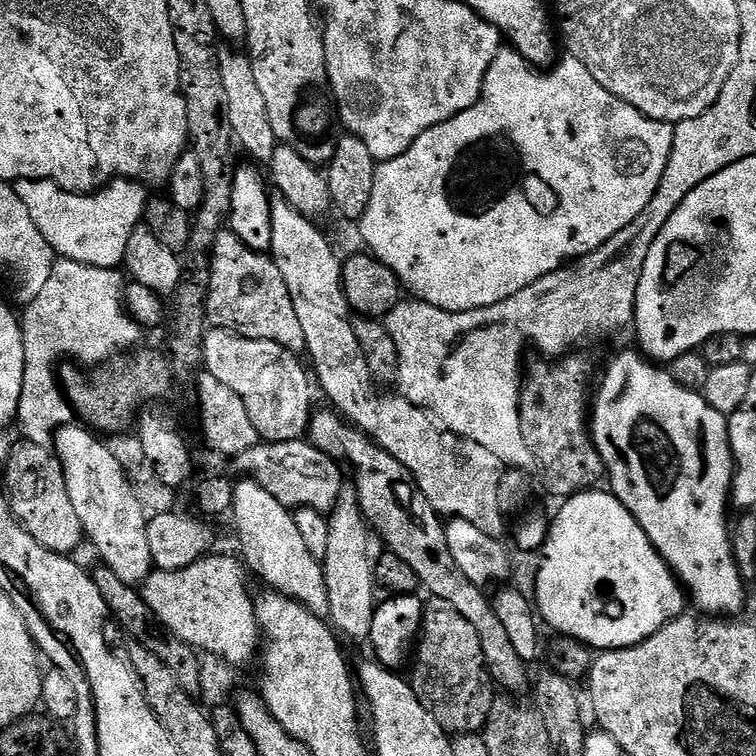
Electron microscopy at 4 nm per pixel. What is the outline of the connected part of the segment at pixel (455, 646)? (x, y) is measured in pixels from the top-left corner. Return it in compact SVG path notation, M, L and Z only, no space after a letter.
M432 598L425 603L414 660L415 656L410 683L418 702L434 714L434 722L444 732L456 736L483 733L492 704L498 698L498 688L486 666L482 642L478 642L474 626L450 602Z

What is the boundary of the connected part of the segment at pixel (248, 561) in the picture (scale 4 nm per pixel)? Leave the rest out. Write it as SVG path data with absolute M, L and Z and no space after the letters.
M244 478L236 484L230 516L236 519L236 532L240 535L239 555L243 563L253 573L256 571L271 591L289 596L316 616L327 617L328 591L323 563L310 554L290 509L282 506L274 494L262 490L257 480Z

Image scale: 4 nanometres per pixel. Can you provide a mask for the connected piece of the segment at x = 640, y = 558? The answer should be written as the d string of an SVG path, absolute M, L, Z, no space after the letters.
M589 490L567 497L556 516L554 512L551 517L548 541L539 557L534 607L539 619L545 625L548 623L553 633L574 638L593 650L629 648L685 615L686 592L630 510L611 491L600 491Z

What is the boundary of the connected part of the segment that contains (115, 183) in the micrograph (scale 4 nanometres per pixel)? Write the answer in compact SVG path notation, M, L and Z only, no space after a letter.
M17 180L14 187L18 198L30 210L30 218L34 218L34 226L42 230L42 238L50 242L57 257L82 262L86 266L98 266L99 268L119 269L124 264L126 254L126 242L130 242L130 234L141 227L144 218L144 207L150 199L149 193L144 193L143 183L136 180L113 180L111 184L87 194L82 192L68 192L65 188L59 188L53 180Z

